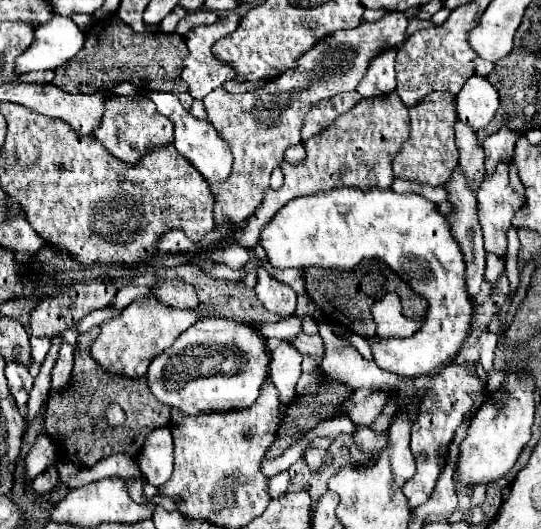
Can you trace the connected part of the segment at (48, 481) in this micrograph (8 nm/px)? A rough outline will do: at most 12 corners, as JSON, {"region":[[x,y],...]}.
{"region":[[47,468],[33,481],[38,494],[48,493],[59,484],[55,468]]}

